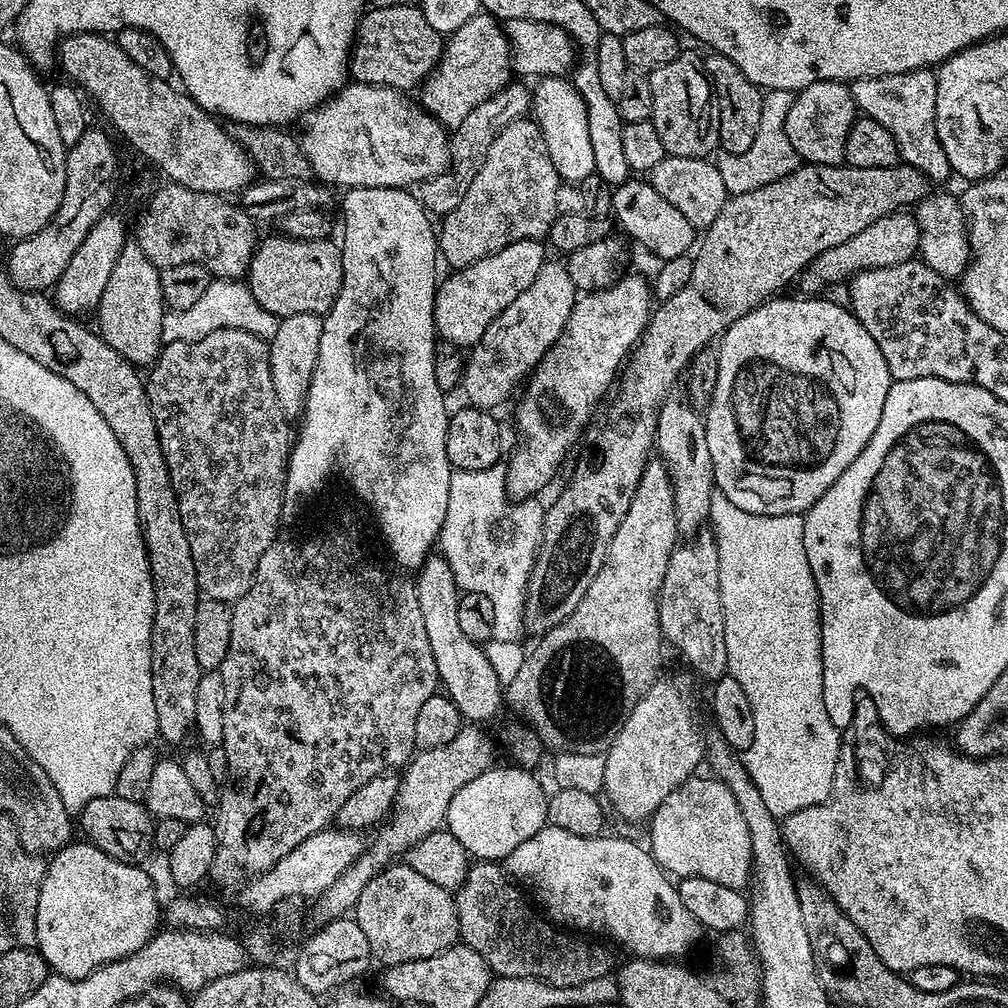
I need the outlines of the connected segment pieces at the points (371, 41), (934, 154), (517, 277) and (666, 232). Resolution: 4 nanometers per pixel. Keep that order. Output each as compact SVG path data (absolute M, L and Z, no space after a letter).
M415 3L385 8L369 7L366 14L361 15L360 25L356 27L356 38L350 53L351 79L358 84L385 84L387 88L415 89L423 85L428 75L436 69L440 56L444 53L445 43L445 37L438 30L434 30L430 22L426 22L426 14Z
M919 68L913 72L889 76L863 76L860 80L851 81L850 87L857 109L867 119L878 122L890 132L898 146L903 163L916 168L932 182L944 180L947 176L953 175L950 162L946 158L946 150L942 150L936 133L936 73L932 68Z
M540 240L514 242L470 266L449 271L449 276L439 281L436 290L434 322L437 337L461 346L478 343L496 315L506 310L506 306L538 278L538 270L546 263L543 247Z
M630 178L625 184L619 185L613 191L611 215L616 216L617 222L624 227L624 230L622 230L623 235L629 241L636 244L637 242L640 243L646 251L653 252L658 258L657 261L660 262L689 255L698 240L697 229L692 227L692 223L675 206L670 206L670 202L666 202L666 198L662 198L662 194L658 194L658 190L654 190L651 183L644 178Z

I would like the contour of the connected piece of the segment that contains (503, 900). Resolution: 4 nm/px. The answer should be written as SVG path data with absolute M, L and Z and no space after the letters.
M476 862L469 867L466 882L454 892L460 940L478 954L482 954L493 977L544 980L550 986L578 986L582 982L591 982L593 978L609 975L613 971L612 956L602 945L591 944L588 941L591 939L580 934L573 934L557 926L551 919L545 918L539 911L536 913L524 901L524 896L519 890L521 891L499 863Z

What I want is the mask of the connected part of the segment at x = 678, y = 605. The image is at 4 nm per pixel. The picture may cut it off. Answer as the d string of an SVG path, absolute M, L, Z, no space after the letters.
M701 531L673 552L660 591L660 630L663 639L667 643L669 640L684 655L685 662L708 682L728 675L726 622L718 586L718 546L711 531Z

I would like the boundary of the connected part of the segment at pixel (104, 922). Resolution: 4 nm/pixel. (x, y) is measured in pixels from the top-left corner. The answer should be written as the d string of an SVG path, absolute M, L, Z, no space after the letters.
M87 842L76 843L68 843L47 861L36 919L36 948L40 955L55 975L75 980L90 975L101 964L134 954L134 950L156 935L162 924L162 900L160 904L156 888L140 864L110 858L110 854Z

